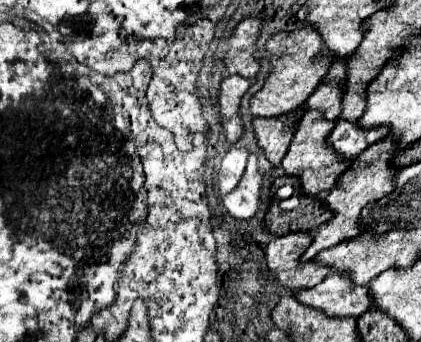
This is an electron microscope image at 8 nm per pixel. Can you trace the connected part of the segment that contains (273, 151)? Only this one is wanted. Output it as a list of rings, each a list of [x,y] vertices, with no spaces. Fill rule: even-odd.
[[[294,110],[292,114],[280,114],[280,118],[254,118],[254,134],[258,146],[266,152],[272,164],[280,164],[292,142],[296,126],[304,114]]]

